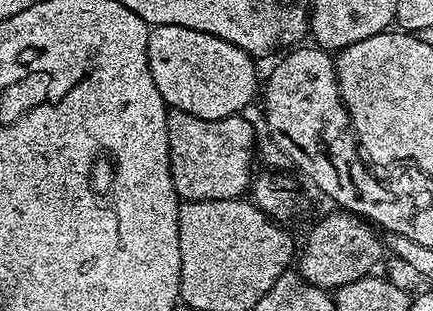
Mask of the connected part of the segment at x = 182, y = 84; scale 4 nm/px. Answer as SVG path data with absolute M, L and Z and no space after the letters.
M181 25L152 26L147 33L147 52L153 81L168 108L184 111L202 119L224 119L230 115L246 112L245 109L250 105L251 98L254 95L256 98L257 88L261 83L260 76L259 79L255 76L256 60L246 55L237 45L221 37L213 37L197 29L185 29Z

